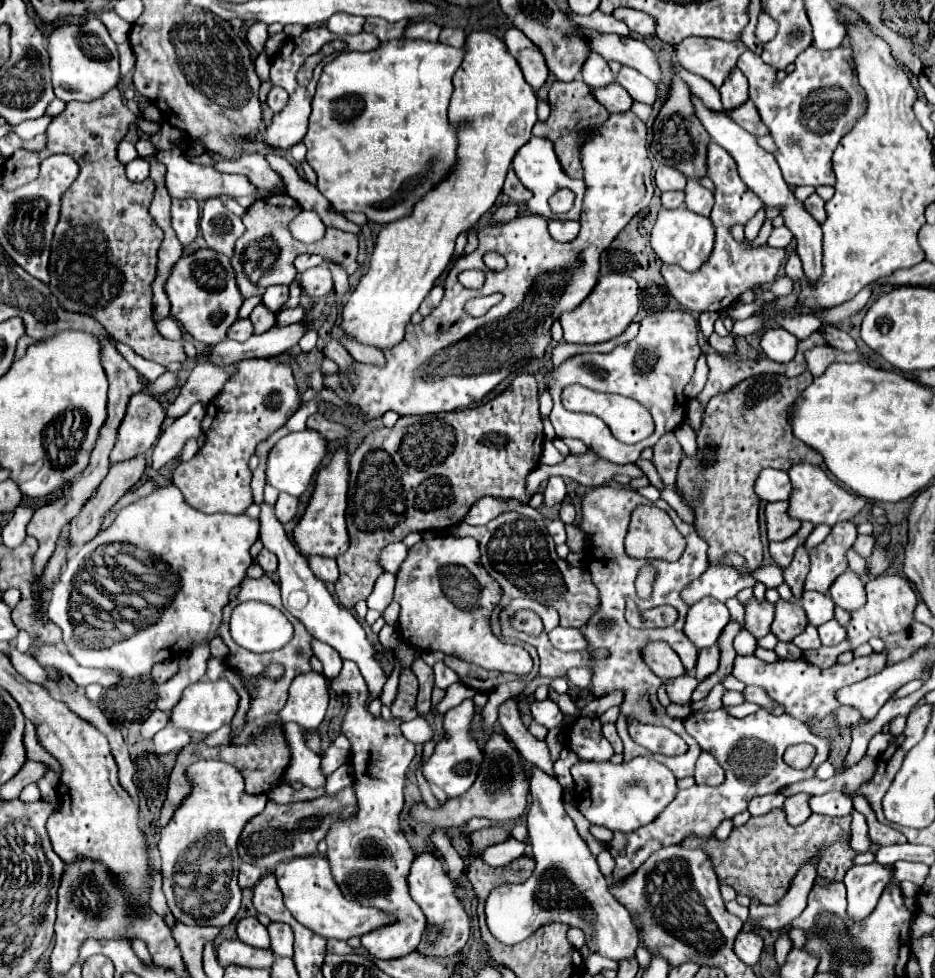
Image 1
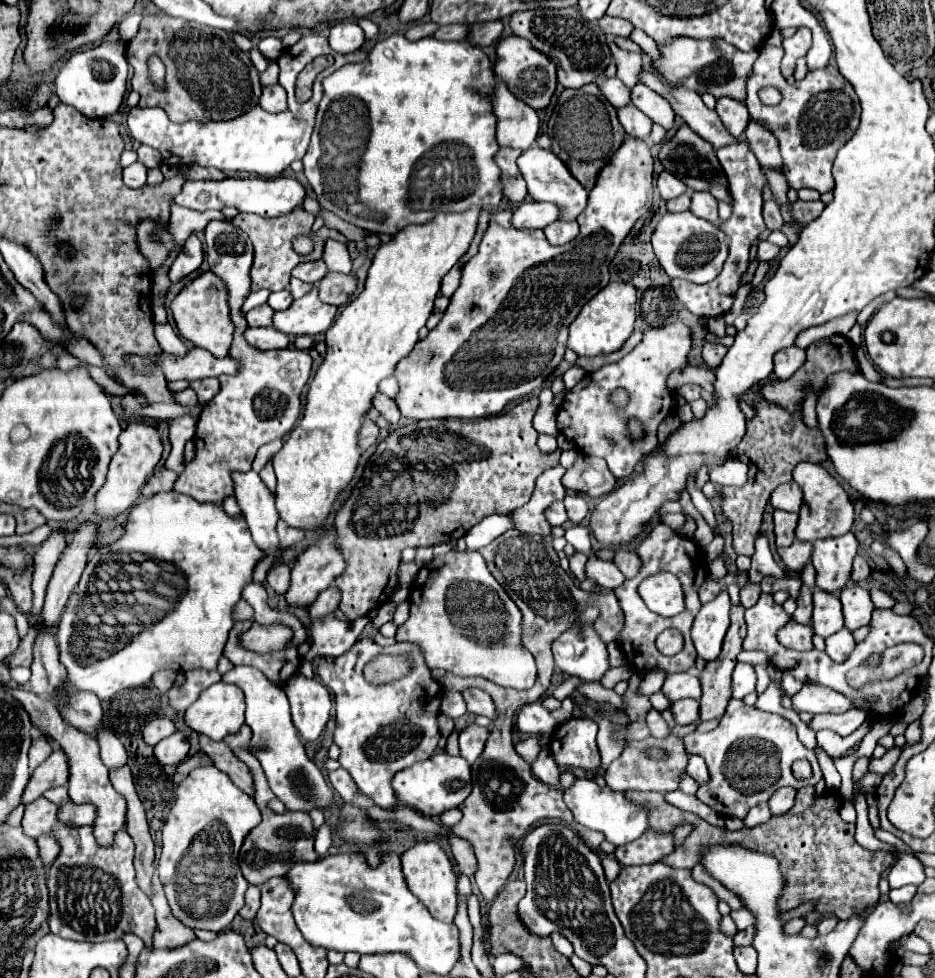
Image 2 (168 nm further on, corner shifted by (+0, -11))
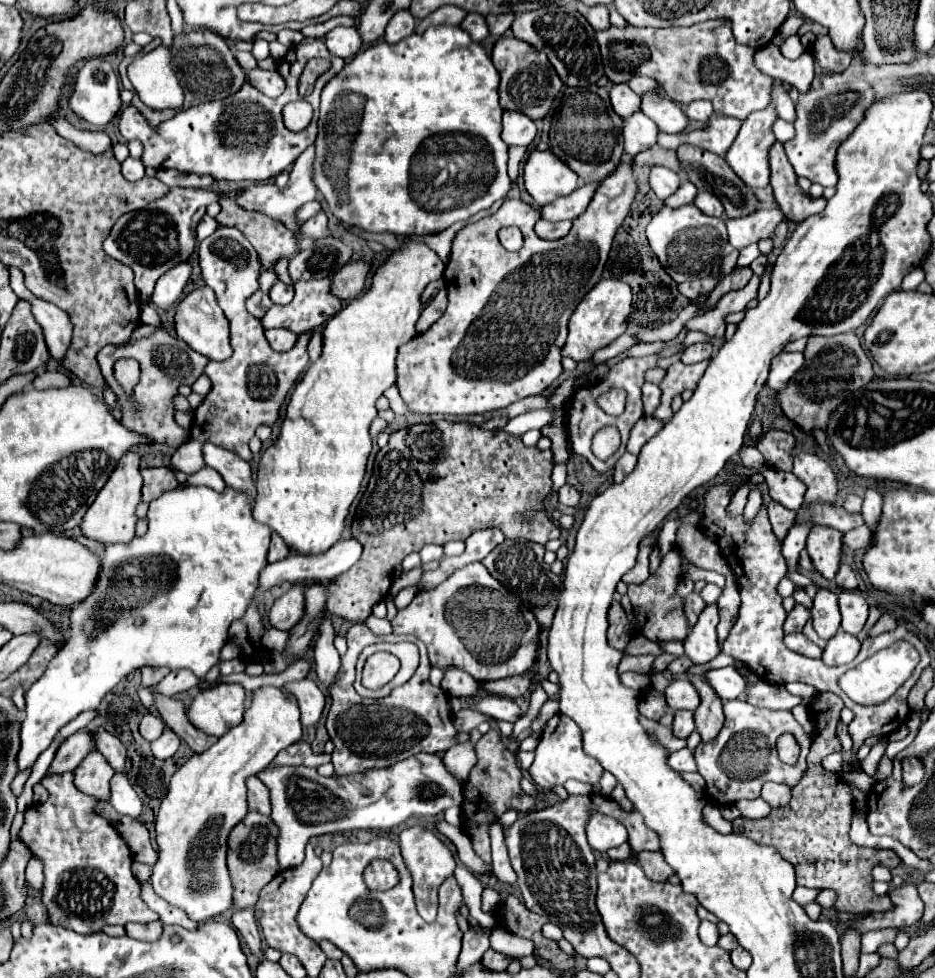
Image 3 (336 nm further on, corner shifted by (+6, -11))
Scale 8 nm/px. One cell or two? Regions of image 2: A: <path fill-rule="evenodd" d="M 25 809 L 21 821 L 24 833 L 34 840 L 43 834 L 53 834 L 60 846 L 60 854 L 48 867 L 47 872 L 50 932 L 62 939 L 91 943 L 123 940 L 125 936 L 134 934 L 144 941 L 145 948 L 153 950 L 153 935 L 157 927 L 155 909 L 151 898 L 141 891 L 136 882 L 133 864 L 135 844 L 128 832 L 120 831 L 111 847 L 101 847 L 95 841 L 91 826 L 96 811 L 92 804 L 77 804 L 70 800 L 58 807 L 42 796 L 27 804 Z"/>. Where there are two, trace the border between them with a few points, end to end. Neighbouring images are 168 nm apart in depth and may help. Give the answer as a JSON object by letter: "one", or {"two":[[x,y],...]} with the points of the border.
{"A":{"two":[[59,807],[57,815],[65,824],[71,826],[87,824],[90,826]]}}

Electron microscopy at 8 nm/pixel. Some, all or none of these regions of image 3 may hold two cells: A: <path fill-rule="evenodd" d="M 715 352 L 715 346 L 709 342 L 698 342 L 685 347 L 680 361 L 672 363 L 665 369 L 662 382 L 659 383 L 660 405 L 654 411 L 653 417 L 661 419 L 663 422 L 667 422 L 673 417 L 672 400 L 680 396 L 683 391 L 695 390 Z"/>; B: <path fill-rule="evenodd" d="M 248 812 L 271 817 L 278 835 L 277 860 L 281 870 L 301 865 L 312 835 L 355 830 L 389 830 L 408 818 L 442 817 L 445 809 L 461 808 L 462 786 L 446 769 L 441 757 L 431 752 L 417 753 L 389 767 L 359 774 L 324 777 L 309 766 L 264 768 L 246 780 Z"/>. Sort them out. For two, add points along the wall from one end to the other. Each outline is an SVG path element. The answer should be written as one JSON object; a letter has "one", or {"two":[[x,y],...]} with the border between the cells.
{"A":{"two":[[709,360],[705,359],[692,363],[680,362]]},"B":{"two":[[257,776],[269,791],[269,816]]}}

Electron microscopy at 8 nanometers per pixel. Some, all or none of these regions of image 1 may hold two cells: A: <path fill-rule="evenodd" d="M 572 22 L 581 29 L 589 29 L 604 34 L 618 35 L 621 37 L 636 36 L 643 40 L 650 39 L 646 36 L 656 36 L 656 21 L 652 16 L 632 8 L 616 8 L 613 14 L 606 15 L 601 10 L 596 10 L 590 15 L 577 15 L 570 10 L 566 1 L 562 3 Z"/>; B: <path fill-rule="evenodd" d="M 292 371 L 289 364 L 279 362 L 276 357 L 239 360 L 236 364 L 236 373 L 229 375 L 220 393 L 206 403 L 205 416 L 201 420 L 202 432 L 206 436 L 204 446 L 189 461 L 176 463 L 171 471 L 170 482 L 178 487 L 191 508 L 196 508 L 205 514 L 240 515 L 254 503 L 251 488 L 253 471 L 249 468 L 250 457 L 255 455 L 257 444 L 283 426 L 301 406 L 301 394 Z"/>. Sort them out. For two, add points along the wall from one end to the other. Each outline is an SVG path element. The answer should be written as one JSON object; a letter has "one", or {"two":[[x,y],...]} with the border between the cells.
{"A":{"two":[[613,14],[617,19],[625,23],[632,35]]},"B":"one"}

